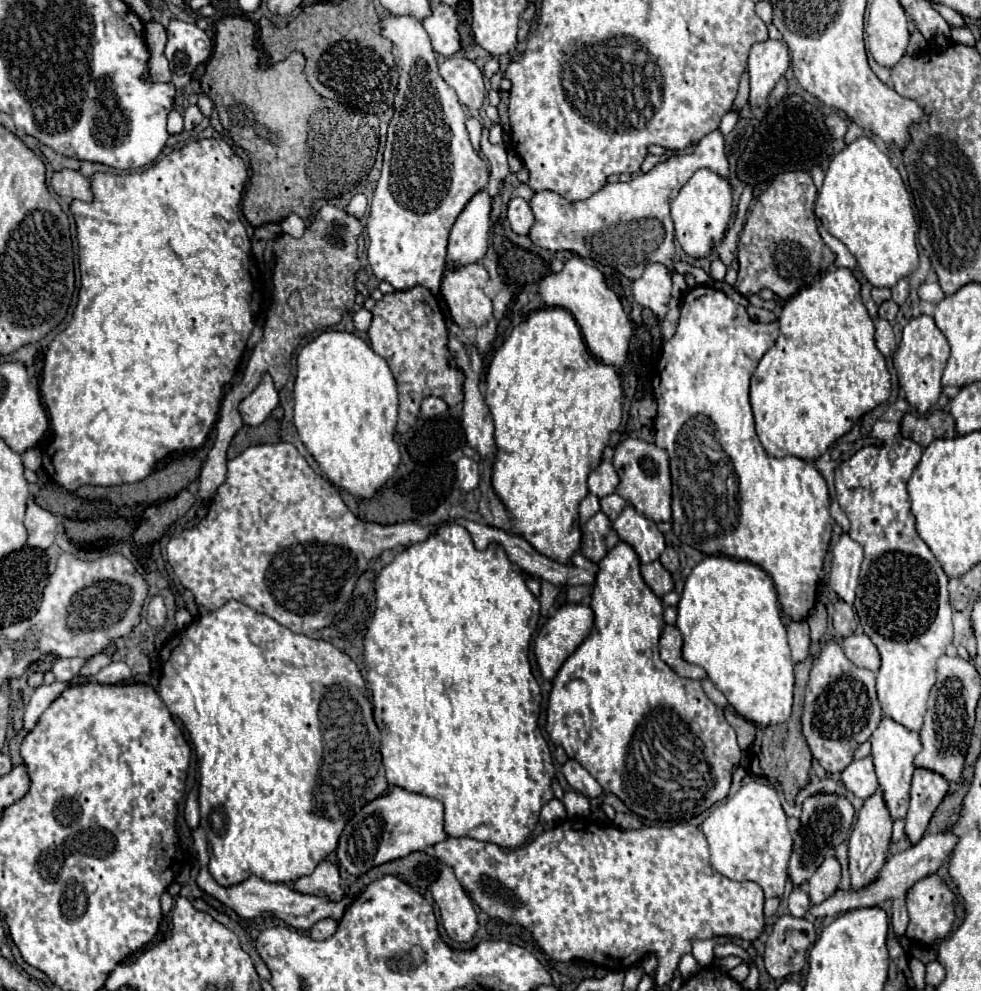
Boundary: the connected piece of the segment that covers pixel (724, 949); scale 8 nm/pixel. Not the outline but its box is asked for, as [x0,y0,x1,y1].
[713,942,751,964]

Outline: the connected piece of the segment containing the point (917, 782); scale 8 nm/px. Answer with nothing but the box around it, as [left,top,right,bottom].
[905,768,949,844]

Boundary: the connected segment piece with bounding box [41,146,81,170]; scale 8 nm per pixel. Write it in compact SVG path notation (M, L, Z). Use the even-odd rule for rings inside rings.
M43 146L41 148L43 156L49 160L49 164L55 168L55 170L63 170L63 168L71 168L71 170L79 170L81 168L81 162L77 158L67 158L67 156L61 156L57 152L53 152L51 148Z

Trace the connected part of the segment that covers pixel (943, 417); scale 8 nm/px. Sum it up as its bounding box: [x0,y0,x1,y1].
[901,410,955,448]

